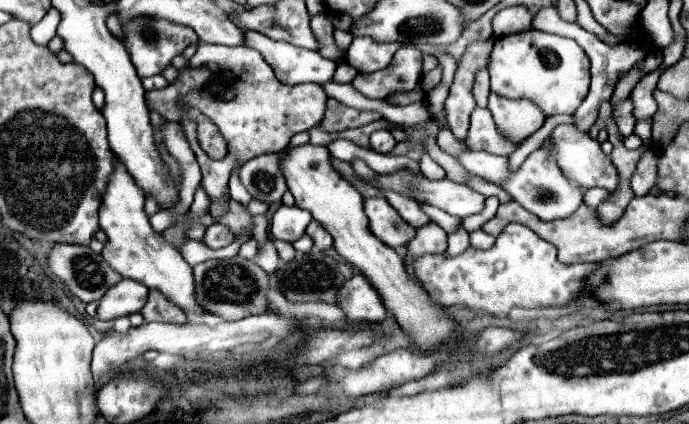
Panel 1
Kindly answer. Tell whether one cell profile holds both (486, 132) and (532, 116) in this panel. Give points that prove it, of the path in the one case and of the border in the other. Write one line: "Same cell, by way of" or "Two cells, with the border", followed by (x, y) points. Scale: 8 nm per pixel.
Two cells, with the border (488, 107), (495, 119), (496, 127), (508, 139), (511, 139), (512, 143), (520, 143)

